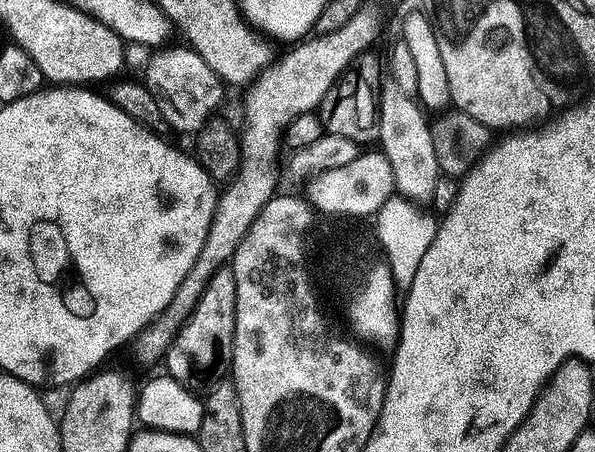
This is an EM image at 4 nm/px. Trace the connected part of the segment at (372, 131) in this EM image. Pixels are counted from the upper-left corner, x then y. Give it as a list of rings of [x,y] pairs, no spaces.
[[[374,54],[361,55],[336,84],[334,90],[324,98],[318,114],[324,123],[324,130],[327,134],[334,137],[346,137],[347,140],[361,145],[377,142],[380,122],[380,93],[385,76],[383,77],[384,71],[380,68],[380,59]]]

